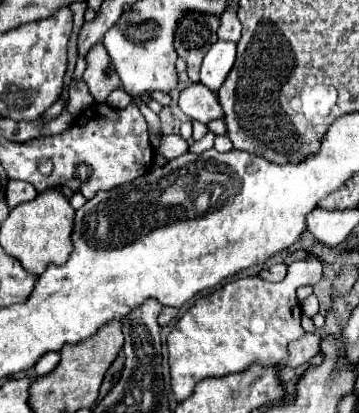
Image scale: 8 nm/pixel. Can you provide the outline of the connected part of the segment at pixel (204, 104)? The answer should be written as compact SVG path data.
M192 83L180 93L180 109L204 125L214 119L222 119L222 107L218 107L216 93L212 93L202 83Z

